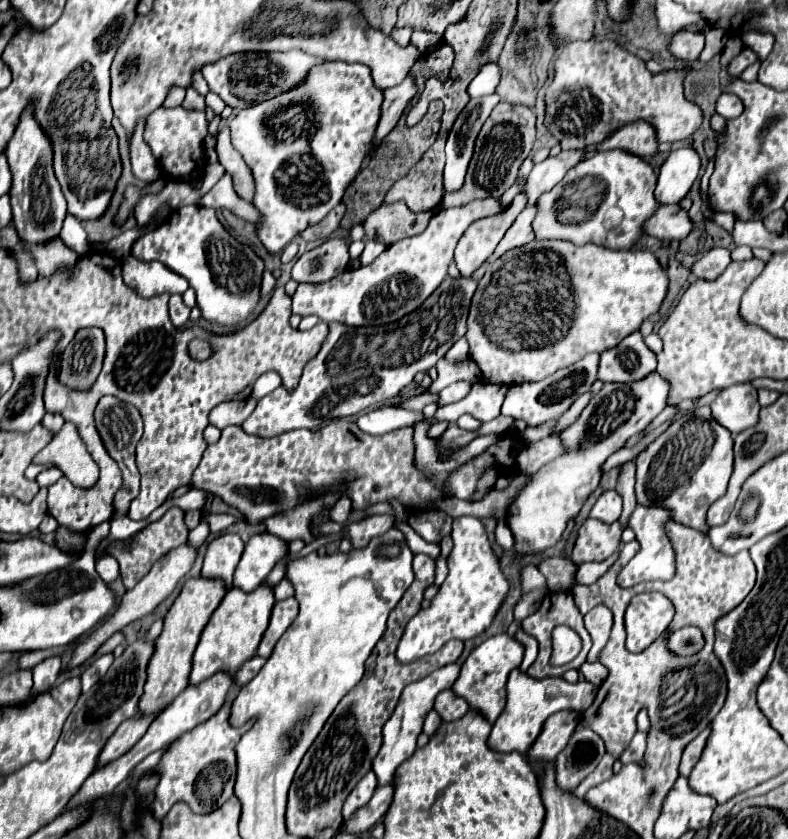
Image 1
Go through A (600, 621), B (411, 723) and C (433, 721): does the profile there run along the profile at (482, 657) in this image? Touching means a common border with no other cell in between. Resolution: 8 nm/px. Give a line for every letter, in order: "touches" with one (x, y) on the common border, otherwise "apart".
A: apart
B: touches (457, 676)
C: apart

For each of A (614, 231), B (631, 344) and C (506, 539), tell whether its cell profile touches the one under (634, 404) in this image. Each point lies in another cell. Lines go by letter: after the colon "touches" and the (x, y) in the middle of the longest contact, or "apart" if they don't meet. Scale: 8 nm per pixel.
A: apart
B: touches (633, 381)
C: touches (511, 532)

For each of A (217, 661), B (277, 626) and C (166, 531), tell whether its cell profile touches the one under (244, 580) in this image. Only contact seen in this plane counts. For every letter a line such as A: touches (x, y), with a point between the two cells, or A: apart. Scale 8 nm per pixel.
A: touches (244, 590)
B: apart
C: apart

